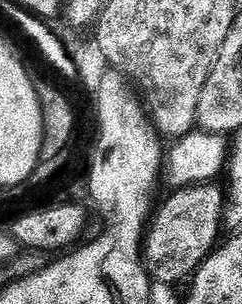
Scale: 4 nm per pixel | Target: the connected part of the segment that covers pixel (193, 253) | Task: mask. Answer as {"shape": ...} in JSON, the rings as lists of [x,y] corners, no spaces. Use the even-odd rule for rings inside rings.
{"shape":[[[196,186],[194,188],[180,188],[170,193],[171,197],[159,208],[159,213],[152,215],[149,227],[145,232],[145,239],[141,244],[141,260],[145,265],[148,277],[157,283],[167,283],[179,286],[183,279],[194,277],[204,260],[214,251],[217,240],[217,210],[207,204],[209,196],[207,188]]]}

